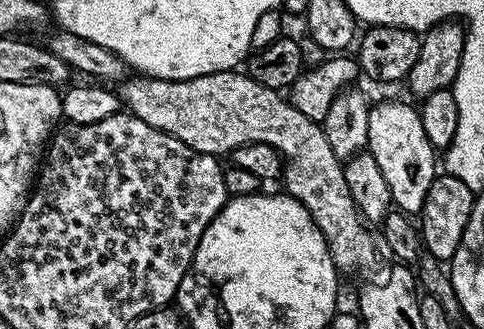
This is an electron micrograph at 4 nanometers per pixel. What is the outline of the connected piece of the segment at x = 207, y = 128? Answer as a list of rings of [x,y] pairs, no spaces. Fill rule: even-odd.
[[[238,69],[217,71],[195,79],[131,77],[121,84],[120,98],[123,108],[129,114],[140,117],[140,121],[152,125],[152,129],[160,129],[176,137],[176,141],[184,141],[184,145],[205,155],[226,157],[237,147],[249,143],[270,145],[284,160],[285,194],[300,201],[300,205],[308,209],[312,221],[316,221],[316,225],[322,230],[322,236],[328,245],[339,276],[354,275],[357,271],[366,271],[369,267],[376,266],[378,255],[374,252],[374,239],[370,236],[371,228],[358,214],[356,201],[352,201],[352,193],[349,192],[345,181],[343,160],[338,159],[336,153],[332,153],[332,145],[328,145],[328,137],[324,137],[322,124],[304,117],[304,113],[300,113],[300,109],[293,107],[289,98],[260,85],[260,81],[256,81],[248,73],[242,72],[241,75],[240,72],[241,70]]]

